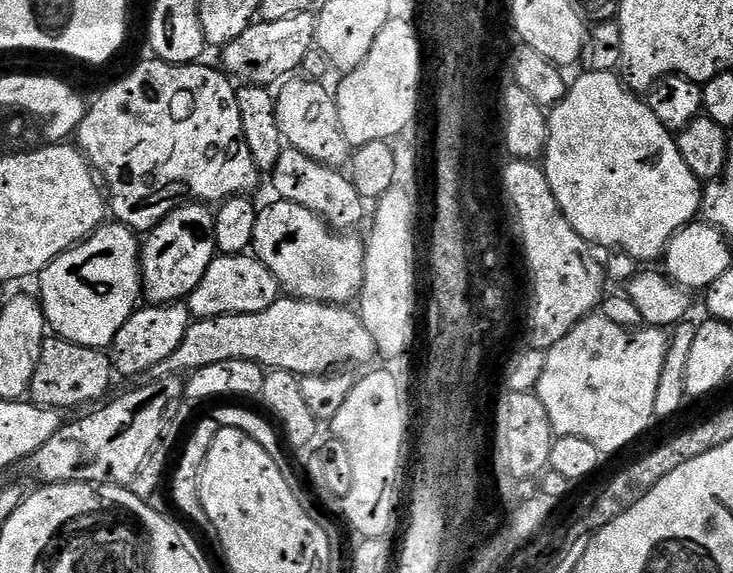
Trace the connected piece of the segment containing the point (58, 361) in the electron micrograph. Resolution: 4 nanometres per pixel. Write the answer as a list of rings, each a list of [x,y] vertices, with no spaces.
[[[48,338],[42,346],[42,358],[38,358],[38,366],[34,370],[30,400],[31,403],[51,406],[57,410],[76,408],[91,400],[103,401],[109,395],[107,392],[112,378],[114,379],[114,360],[107,351],[78,346],[69,340]]]

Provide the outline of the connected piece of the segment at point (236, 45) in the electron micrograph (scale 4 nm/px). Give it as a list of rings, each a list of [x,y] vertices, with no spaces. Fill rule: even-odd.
[[[313,11],[299,12],[288,19],[254,22],[225,47],[220,56],[221,69],[243,87],[271,87],[293,75],[306,54],[313,51],[316,37],[316,16]]]

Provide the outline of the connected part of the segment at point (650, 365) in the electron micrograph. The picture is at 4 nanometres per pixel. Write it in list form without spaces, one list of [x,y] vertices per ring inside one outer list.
[[[593,314],[578,322],[572,335],[562,345],[563,351],[568,352],[549,351],[543,357],[538,373],[538,395],[542,406],[546,406],[546,414],[550,414],[553,433],[556,436],[586,438],[586,442],[594,442],[594,446],[598,446],[601,454],[620,452],[627,444],[634,443],[656,416],[658,380],[662,378],[669,339],[669,333],[659,328],[645,326],[631,332],[614,326],[614,322],[602,314]]]

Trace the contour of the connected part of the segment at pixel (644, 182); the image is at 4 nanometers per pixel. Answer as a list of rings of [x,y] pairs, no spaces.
[[[581,71],[581,76],[576,81],[567,85],[567,92],[555,108],[547,113],[548,120],[548,144],[542,155],[542,167],[546,178],[550,182],[550,190],[554,190],[554,198],[566,214],[570,226],[578,230],[581,238],[593,246],[608,248],[607,250],[619,250],[635,260],[647,262],[647,260],[659,261],[668,249],[668,243],[690,223],[693,223],[702,212],[702,181],[692,173],[690,166],[686,166],[686,158],[682,158],[677,137],[658,122],[654,110],[637,93],[631,91],[627,84],[616,72],[589,72]]]

